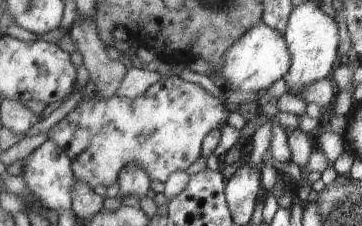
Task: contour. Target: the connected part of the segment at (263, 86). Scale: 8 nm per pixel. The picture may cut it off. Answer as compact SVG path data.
M261 22L252 26L231 48L225 49L224 61L217 75L225 82L225 90L245 92L266 91L272 84L283 80L289 72L291 54L283 35L274 28Z

